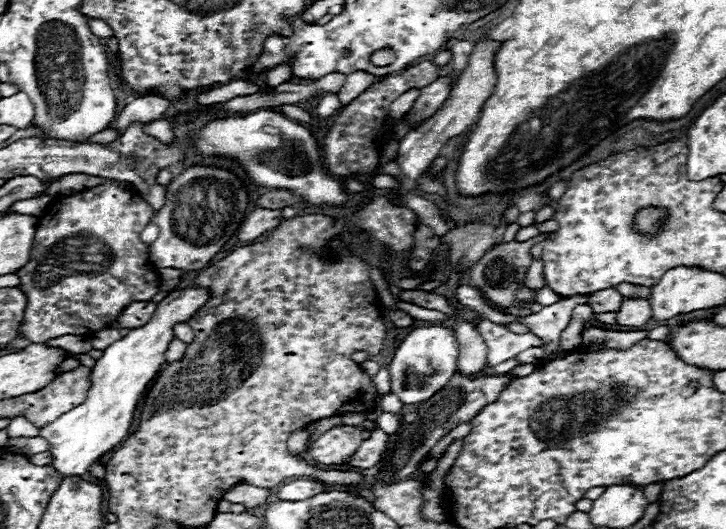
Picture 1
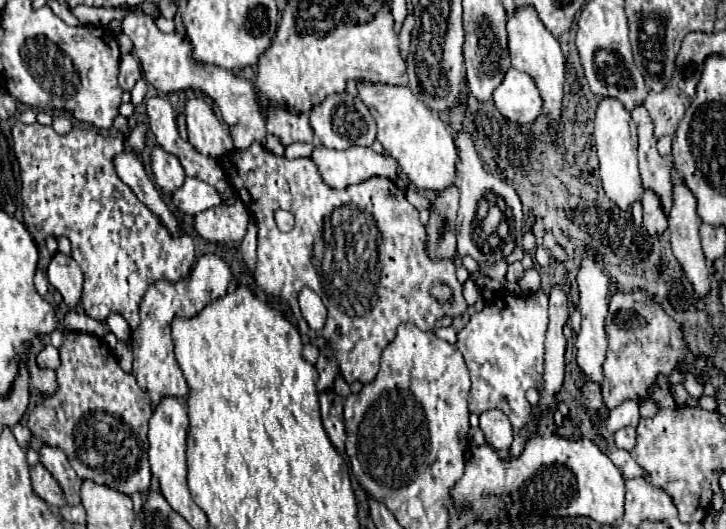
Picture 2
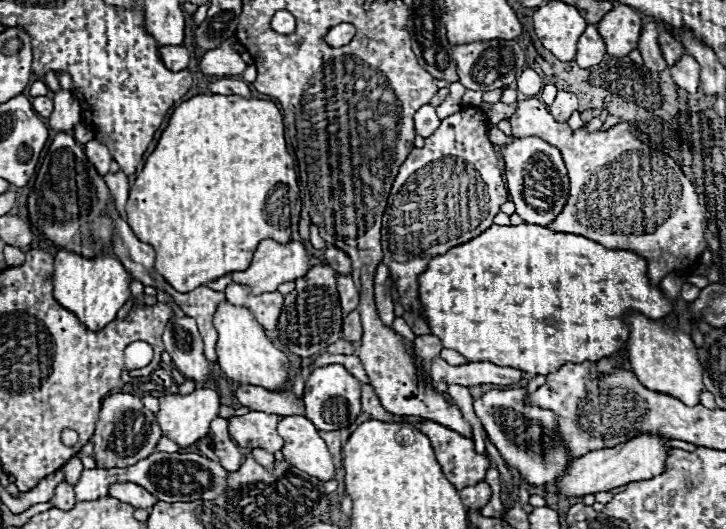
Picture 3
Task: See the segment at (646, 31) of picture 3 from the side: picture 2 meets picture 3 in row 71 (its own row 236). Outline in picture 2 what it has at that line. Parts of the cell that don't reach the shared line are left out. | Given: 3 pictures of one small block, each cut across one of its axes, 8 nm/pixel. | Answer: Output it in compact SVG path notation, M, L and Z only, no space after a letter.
M646 190L644 198L642 198L642 206L644 206L644 228L648 230L648 234L652 238L660 240L660 236L668 228L668 218L666 218L664 210L660 208L658 196L654 192Z

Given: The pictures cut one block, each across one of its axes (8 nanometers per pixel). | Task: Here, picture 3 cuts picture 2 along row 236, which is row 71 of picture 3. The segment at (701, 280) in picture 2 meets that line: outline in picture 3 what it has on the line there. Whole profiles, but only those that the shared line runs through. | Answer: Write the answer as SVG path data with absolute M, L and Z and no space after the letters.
M684 54L674 66L672 66L672 78L674 82L684 88L688 94L694 94L698 90L698 74L700 74L700 66L694 60L694 56Z

